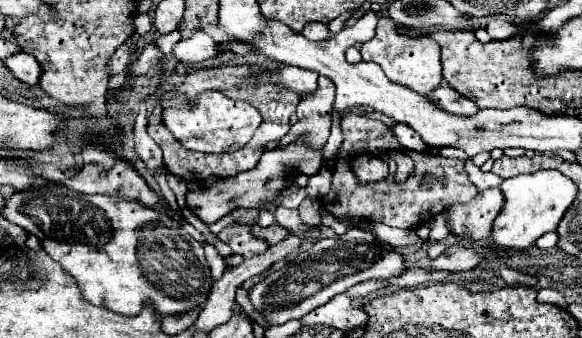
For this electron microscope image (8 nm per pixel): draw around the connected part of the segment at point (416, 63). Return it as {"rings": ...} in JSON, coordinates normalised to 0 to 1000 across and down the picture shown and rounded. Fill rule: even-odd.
{"rings":[[[648,74],[644,109],[620,133],[620,169],[624,180],[648,186],[662,210],[665,234],[672,234],[675,246],[706,257],[710,269],[720,269],[720,281],[741,275],[747,257],[754,257],[761,234],[754,133],[734,104],[720,104],[720,109],[692,104],[686,98],[682,74]]]}

